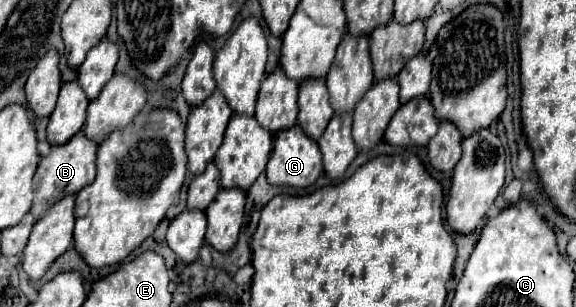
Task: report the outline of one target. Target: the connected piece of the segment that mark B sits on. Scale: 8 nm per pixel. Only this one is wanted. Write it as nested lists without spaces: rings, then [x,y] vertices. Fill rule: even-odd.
[[[77,133],[69,143],[63,147],[51,147],[49,155],[39,161],[37,167],[37,177],[35,177],[35,187],[33,187],[33,205],[31,205],[31,215],[35,221],[39,221],[57,201],[61,201],[65,195],[77,195],[85,185],[93,183],[95,179],[95,153],[97,153],[97,143],[89,141],[85,133]]]

